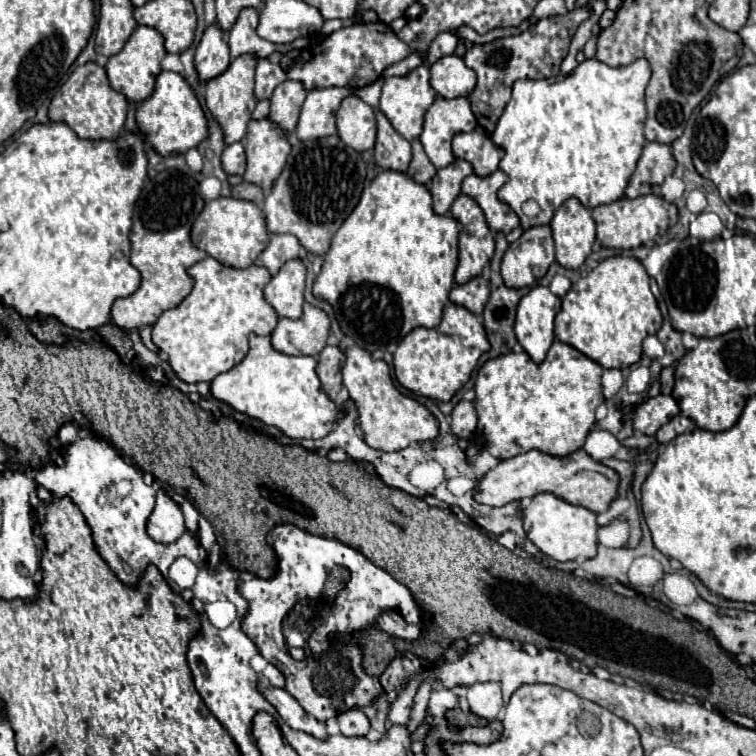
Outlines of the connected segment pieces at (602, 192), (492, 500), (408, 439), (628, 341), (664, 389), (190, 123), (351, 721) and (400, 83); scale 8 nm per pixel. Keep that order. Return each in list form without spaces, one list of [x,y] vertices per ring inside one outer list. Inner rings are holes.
[[[645,58],[621,68],[611,68],[599,60],[581,62],[569,76],[547,80],[519,80],[513,86],[513,96],[505,106],[491,140],[497,148],[505,150],[499,168],[509,176],[507,184],[499,190],[499,200],[511,206],[521,220],[521,228],[543,226],[551,222],[553,212],[567,202],[567,198],[579,198],[583,206],[595,208],[611,204],[623,196],[627,180],[637,166],[637,160],[645,146],[645,88],[651,80],[651,68]],[[525,200],[535,200],[541,206],[539,216],[527,218],[521,210]]]
[[[529,450],[509,460],[501,460],[495,468],[485,472],[485,476],[479,480],[479,486],[475,488],[475,500],[479,504],[505,506],[507,502],[519,502],[523,498],[533,498],[541,492],[549,492],[569,504],[583,506],[597,514],[609,508],[611,500],[617,496],[617,484],[617,472],[593,460],[585,450],[577,450],[563,458],[555,458],[539,450]]]
[[[343,346],[343,354],[347,354],[343,364],[343,386],[349,390],[349,398],[357,406],[359,414],[359,428],[363,430],[363,440],[375,450],[395,452],[403,450],[413,442],[433,440],[439,434],[437,420],[429,414],[425,406],[417,400],[403,396],[389,374],[389,366],[385,360],[375,360],[371,352],[359,346]]]
[[[615,256],[599,262],[585,278],[579,278],[571,290],[563,296],[561,312],[555,316],[555,338],[563,344],[577,348],[587,358],[595,360],[603,368],[629,368],[641,360],[643,340],[649,334],[655,334],[661,326],[661,312],[657,300],[649,288],[649,274],[643,264],[629,256]]]
[[[667,366],[661,370],[661,394],[671,394],[675,384],[675,368]]]
[[[161,72],[157,76],[155,90],[147,100],[143,100],[137,106],[135,120],[137,120],[141,134],[161,156],[169,156],[169,154],[177,154],[177,152],[185,154],[187,150],[195,148],[201,140],[207,138],[205,114],[203,114],[197,98],[193,96],[189,84],[183,80],[181,74],[175,74],[175,72]]]
[[[347,710],[345,714],[337,716],[337,724],[341,726],[341,732],[349,738],[353,736],[367,736],[371,730],[369,718],[361,710]]]
[[[419,66],[419,68],[411,70],[405,76],[389,76],[389,78],[385,78],[383,88],[381,88],[379,110],[387,116],[391,126],[403,138],[413,140],[413,138],[417,138],[421,134],[425,110],[433,104],[433,100],[435,100],[435,90],[429,86],[429,68],[427,66]]]

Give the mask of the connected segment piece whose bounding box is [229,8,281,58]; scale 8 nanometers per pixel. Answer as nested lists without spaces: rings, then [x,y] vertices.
[[[245,8],[235,26],[229,32],[229,48],[231,58],[251,54],[255,58],[269,58],[273,52],[279,52],[281,46],[267,42],[255,34],[255,26],[259,26],[259,14],[255,8]]]

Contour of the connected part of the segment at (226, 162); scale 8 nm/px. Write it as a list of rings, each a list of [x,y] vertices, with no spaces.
[[[235,142],[235,144],[227,146],[223,150],[221,164],[223,164],[223,170],[227,174],[239,174],[241,176],[245,172],[245,150],[243,150],[243,144]]]

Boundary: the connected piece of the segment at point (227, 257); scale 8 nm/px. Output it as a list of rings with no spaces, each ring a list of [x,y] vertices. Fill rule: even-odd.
[[[215,198],[205,204],[199,218],[195,220],[191,228],[191,242],[223,266],[249,268],[267,246],[269,232],[265,228],[265,216],[261,208],[257,208],[253,202],[235,198]]]

